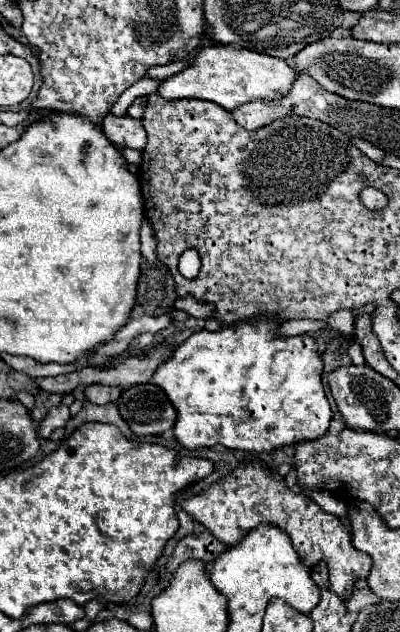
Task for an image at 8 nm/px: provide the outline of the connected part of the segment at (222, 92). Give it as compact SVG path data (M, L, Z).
M206 46L198 52L192 66L182 70L176 76L170 76L162 82L158 92L166 100L178 100L178 98L200 98L210 100L222 106L228 112L234 112L238 106L254 100L280 100L284 98L294 80L298 78L296 70L288 66L286 60L258 54L252 50L246 50L242 46Z

